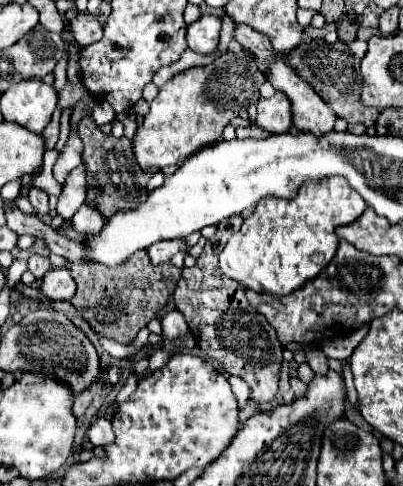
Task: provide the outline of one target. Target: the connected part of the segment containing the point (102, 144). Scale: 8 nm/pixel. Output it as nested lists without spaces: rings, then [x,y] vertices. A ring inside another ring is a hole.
[[[91,116],[81,120],[77,134],[83,140],[81,160],[83,160],[85,178],[87,178],[85,204],[97,208],[105,220],[109,220],[119,210],[131,210],[131,208],[141,206],[141,202],[145,202],[149,196],[147,182],[159,170],[157,168],[151,168],[151,170],[141,168],[135,158],[131,140],[127,140],[125,136],[115,138],[111,134],[103,134]]]

